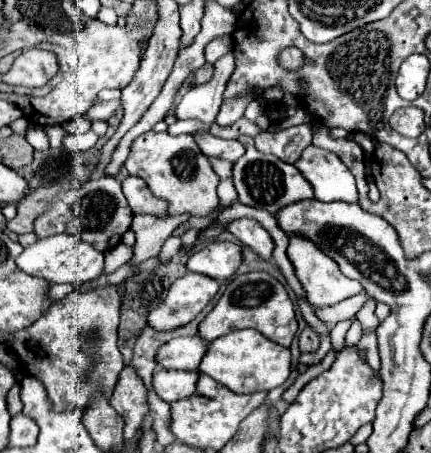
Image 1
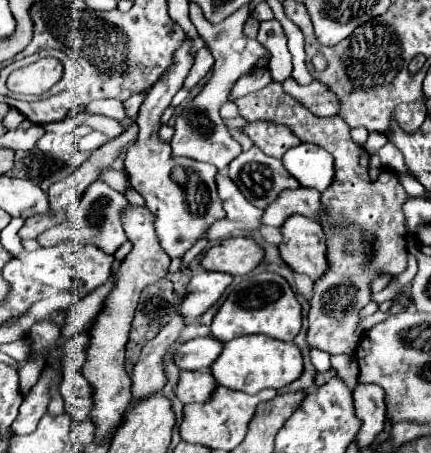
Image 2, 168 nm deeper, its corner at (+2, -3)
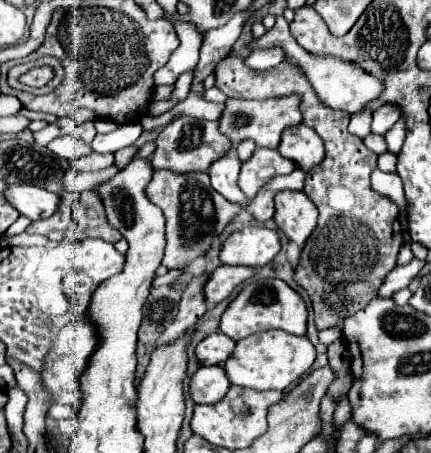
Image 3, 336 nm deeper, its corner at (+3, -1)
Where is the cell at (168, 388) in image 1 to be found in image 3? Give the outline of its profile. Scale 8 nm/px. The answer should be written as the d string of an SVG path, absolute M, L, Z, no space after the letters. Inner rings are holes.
M201 366L189 382L189 394L195 404L215 404L229 390L227 374L221 366Z

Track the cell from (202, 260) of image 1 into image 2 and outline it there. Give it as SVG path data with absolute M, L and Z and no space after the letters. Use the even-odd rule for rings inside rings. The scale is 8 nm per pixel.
M234 236L226 238L222 244L212 246L204 256L200 266L204 270L226 272L232 276L252 272L264 258L264 250L252 238Z

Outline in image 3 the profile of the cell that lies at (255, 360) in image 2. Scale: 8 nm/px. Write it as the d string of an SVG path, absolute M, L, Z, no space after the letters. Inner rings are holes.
M283 330L255 332L237 342L233 356L223 364L231 384L251 390L285 390L291 382L299 380L313 364L315 348L305 336L293 336Z

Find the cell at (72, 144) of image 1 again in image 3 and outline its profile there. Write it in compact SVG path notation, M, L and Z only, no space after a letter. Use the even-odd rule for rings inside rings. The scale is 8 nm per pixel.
M139 122L133 124L123 124L121 128L109 132L109 134L97 134L95 140L91 142L91 148L99 154L107 154L107 152L117 152L125 146L131 146L137 142L137 138L141 136L143 128Z

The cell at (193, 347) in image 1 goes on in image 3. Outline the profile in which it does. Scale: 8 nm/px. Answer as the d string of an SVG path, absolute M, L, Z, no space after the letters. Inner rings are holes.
M215 332L197 344L197 358L203 366L223 364L231 356L233 348L235 348L235 340L231 340L221 332Z

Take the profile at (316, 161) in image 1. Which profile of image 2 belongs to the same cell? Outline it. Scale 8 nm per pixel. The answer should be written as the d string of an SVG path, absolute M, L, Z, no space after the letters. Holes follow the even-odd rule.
M298 144L290 148L282 162L286 170L306 188L316 188L318 192L326 190L334 180L334 160L332 156L316 144Z

